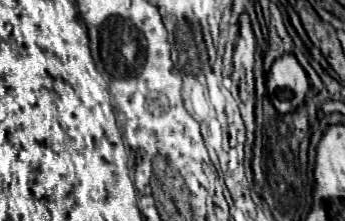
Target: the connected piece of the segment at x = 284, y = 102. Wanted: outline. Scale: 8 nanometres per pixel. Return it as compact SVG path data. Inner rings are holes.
M293 54L277 58L267 74L267 94L277 112L293 112L309 92L309 78Z

